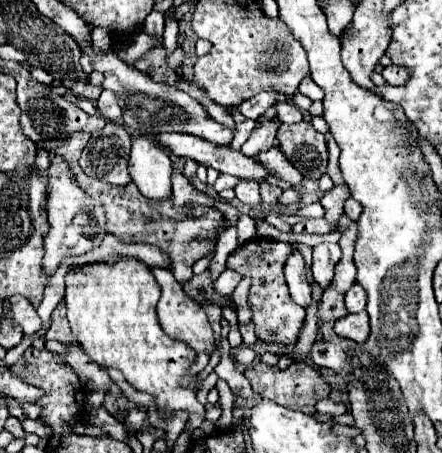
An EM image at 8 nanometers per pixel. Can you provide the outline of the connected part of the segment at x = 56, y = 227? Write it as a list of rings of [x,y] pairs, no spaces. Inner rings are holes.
[[[56,156],[52,160],[52,164],[48,168],[48,176],[50,176],[50,182],[48,182],[48,224],[50,224],[50,230],[44,236],[43,265],[44,271],[49,274],[48,281],[50,281],[64,256],[68,256],[70,252],[88,252],[94,246],[88,246],[88,238],[84,238],[84,230],[80,226],[72,224],[74,216],[80,210],[90,208],[90,204],[92,204],[90,196],[80,188],[78,180],[72,176],[72,170],[68,168],[68,164],[60,156]]]

